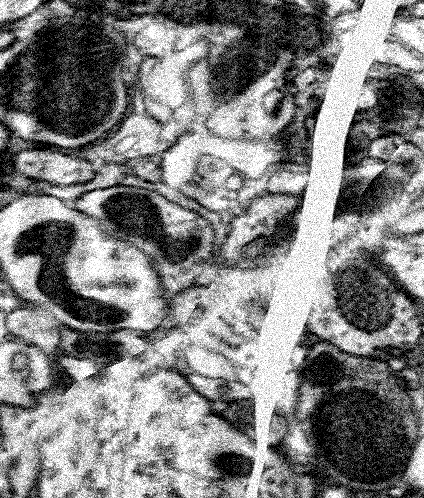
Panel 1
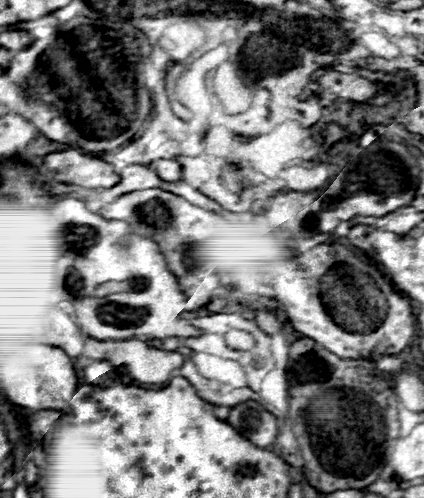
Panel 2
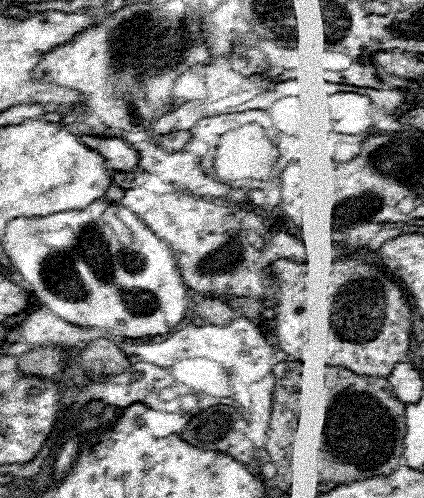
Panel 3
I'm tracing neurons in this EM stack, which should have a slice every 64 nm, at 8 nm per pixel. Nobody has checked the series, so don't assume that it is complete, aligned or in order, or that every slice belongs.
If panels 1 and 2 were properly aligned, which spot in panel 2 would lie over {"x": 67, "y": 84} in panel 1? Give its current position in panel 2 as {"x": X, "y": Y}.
{"x": 84, "y": 86}

